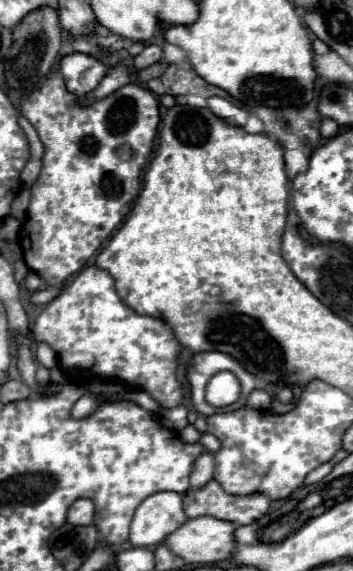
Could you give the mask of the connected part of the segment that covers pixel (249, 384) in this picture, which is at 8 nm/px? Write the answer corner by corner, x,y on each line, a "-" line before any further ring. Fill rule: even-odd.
201,352
195,354
193,364
187,370
187,378
191,382
191,404
195,406
197,412
211,416
217,412
231,412
231,410
239,410
245,406
249,392
255,388
255,376
249,374
235,358
231,358
229,354
223,352
-
217,372
233,372
239,382
241,382
241,396
237,402
225,406
225,408
215,408
211,404
205,402
205,386
207,382
217,374

